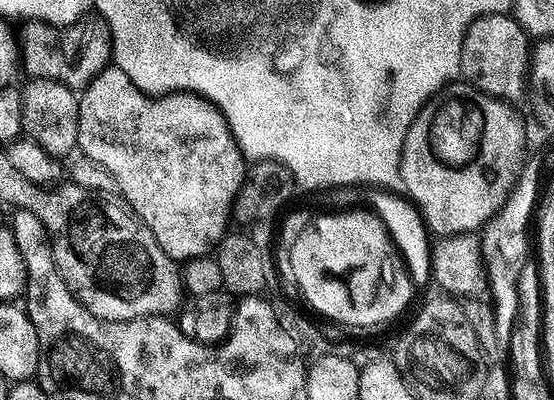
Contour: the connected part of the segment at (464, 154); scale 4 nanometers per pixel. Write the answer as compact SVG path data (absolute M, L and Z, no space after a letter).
M451 85L424 105L403 142L403 160L399 166L402 186L422 215L432 236L456 235L466 231L478 232L487 226L505 205L521 170L523 127L512 108L501 99L494 99L470 85Z

